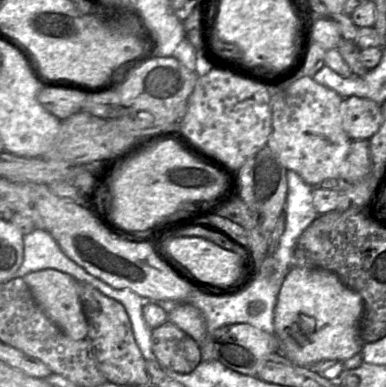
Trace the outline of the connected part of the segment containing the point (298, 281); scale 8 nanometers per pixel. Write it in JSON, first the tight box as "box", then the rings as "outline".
{"box":[274,267,365,366],"outline":[[[292,267],[282,283],[274,310],[279,351],[299,366],[322,360],[345,361],[360,353],[365,344],[360,336],[363,313],[362,296],[343,284],[335,273],[320,268]]]}

